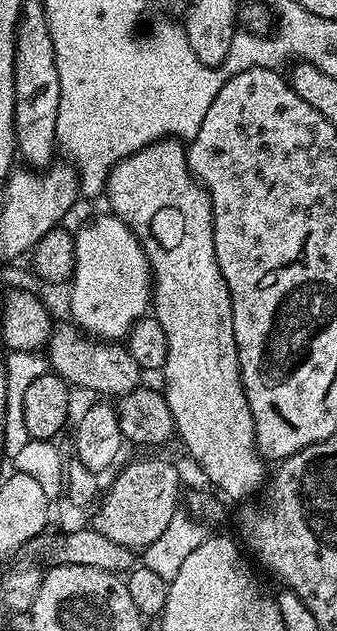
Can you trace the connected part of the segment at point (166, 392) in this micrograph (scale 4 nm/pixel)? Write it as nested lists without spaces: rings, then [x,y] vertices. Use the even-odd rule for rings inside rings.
[[[171,136],[161,138],[159,142],[152,142],[149,146],[143,146],[138,152],[134,152],[130,157],[117,162],[108,173],[106,183],[106,199],[108,198],[107,209],[115,214],[118,220],[122,220],[134,232],[134,236],[140,241],[140,247],[144,250],[144,255],[148,261],[148,268],[152,271],[152,288],[150,291],[150,310],[158,324],[162,326],[166,340],[166,356],[162,369],[164,375],[164,386],[162,393],[166,404],[172,413],[172,419],[176,422],[175,433],[180,434],[184,441],[184,446],[188,449],[188,454],[200,465],[200,470],[225,494],[228,498],[248,498],[256,489],[263,487],[266,482],[264,474],[265,459],[256,448],[256,433],[254,432],[254,420],[248,407],[248,401],[244,396],[244,385],[240,379],[240,361],[236,351],[236,341],[234,340],[234,320],[232,319],[232,301],[226,280],[218,268],[218,260],[214,252],[214,228],[212,227],[212,197],[203,186],[199,185],[192,176],[192,169],[188,166],[188,156],[186,146],[183,141]]]

